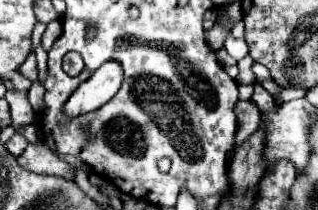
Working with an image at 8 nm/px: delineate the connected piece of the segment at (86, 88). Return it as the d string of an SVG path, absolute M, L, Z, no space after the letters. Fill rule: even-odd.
M117 61L103 63L91 79L79 85L75 95L65 103L67 115L81 115L85 111L99 109L103 103L107 103L123 83L123 69Z

